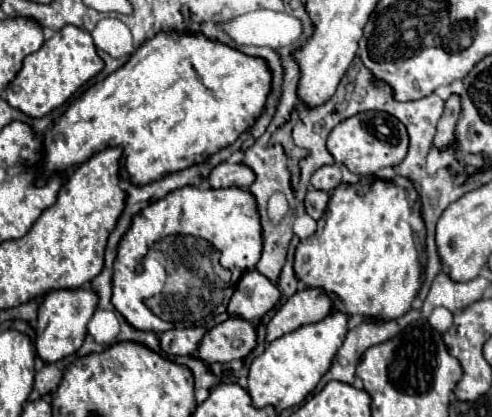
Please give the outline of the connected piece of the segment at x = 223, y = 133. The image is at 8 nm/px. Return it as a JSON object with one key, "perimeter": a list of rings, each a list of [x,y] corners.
{"perimeter":[[[155,34],[155,38],[149,38],[147,42],[143,42],[143,46],[139,46],[131,58],[127,60],[125,66],[121,66],[119,70],[115,70],[113,74],[109,74],[105,80],[97,82],[95,86],[91,86],[83,96],[79,96],[77,100],[73,100],[67,108],[67,112],[57,120],[57,124],[53,126],[51,132],[43,134],[43,148],[45,148],[45,164],[43,164],[43,172],[37,178],[37,184],[45,184],[45,178],[49,178],[51,174],[59,172],[59,170],[67,170],[73,168],[77,164],[83,164],[85,160],[89,160],[93,154],[111,148],[111,146],[123,146],[123,158],[121,158],[121,178],[133,182],[133,184],[147,184],[147,182],[155,182],[155,178],[163,178],[163,174],[171,174],[175,170],[183,170],[187,166],[205,162],[211,154],[219,152],[223,146],[229,146],[231,142],[235,142],[245,130],[249,130],[255,120],[261,116],[263,108],[265,108],[265,100],[267,94],[271,92],[271,70],[267,66],[267,62],[263,58],[255,58],[255,56],[247,56],[227,44],[221,44],[217,40],[207,38],[205,34]]]}

